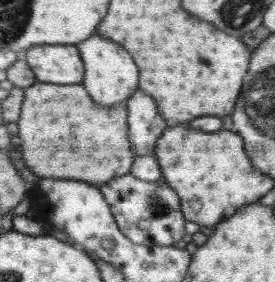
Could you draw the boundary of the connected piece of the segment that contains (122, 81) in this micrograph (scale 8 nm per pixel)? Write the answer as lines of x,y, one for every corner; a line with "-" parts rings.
91,35
76,46
84,65
83,87
97,103
115,105
129,99
137,91
139,69
133,63
131,55
125,49
121,49
121,45
117,45
115,41
103,39
101,35

